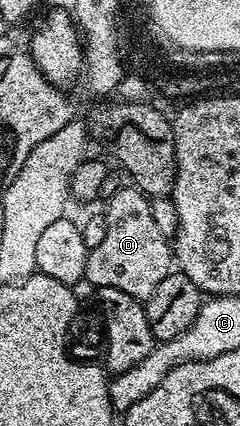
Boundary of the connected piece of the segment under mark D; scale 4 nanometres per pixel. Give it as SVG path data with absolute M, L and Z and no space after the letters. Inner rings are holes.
M123 185L114 196L106 200L105 216L107 228L105 237L101 245L88 250L87 252L87 274L86 282L92 283L92 288L98 289L108 287L109 289L121 289L121 293L129 293L129 297L145 301L165 281L165 277L173 271L173 247L168 236L157 229L157 220L153 217L151 199L144 195L138 187L134 185Z

